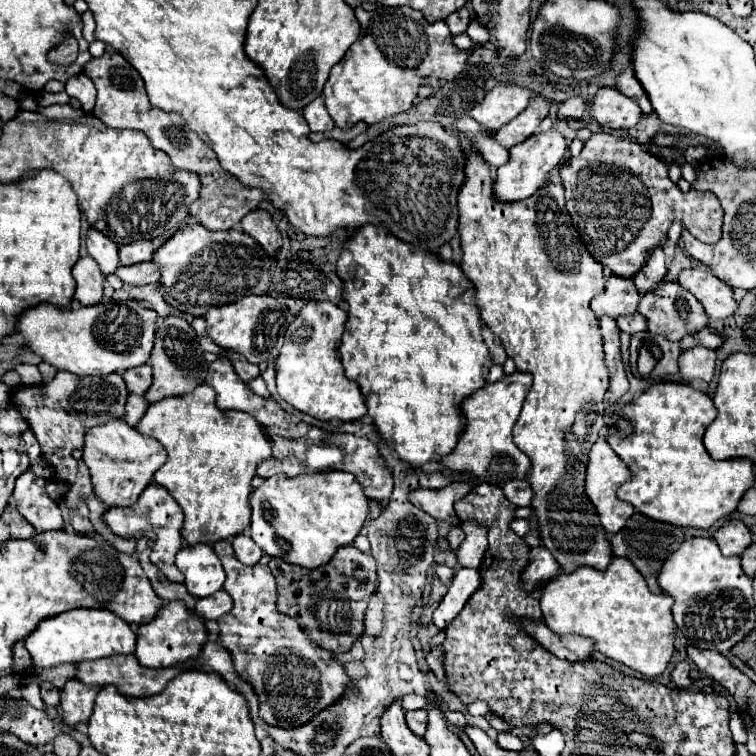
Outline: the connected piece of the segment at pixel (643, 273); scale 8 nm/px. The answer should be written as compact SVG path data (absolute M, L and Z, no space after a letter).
M656 246L656 250L652 250L652 254L648 256L648 262L632 276L638 292L648 292L654 290L658 284L664 282L666 276L666 262L664 262L664 252L662 246Z

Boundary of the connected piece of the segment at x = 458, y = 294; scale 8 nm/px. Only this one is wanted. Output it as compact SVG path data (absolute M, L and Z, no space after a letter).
M364 224L360 230L356 230L346 240L346 244L342 248L342 254L336 262L336 274L344 282L342 298L348 302L348 322L346 322L346 332L344 332L342 344L340 344L342 364L344 364L344 370L346 370L346 378L356 378L356 382L360 384L364 402L368 406L368 414L374 418L374 424L376 424L378 432L382 434L386 444L410 466L422 466L430 460L440 460L440 458L448 456L448 452L454 450L454 446L458 442L458 436L464 428L464 416L460 412L460 402L486 384L484 366L486 364L492 366L492 358L490 358L488 348L486 348L486 344L482 340L482 334L480 334L482 320L480 320L480 310L478 310L476 298L474 298L476 288L470 284L470 280L466 278L466 274L460 270L458 264L444 262L440 256L428 254L428 250L408 246L406 242L400 242L392 232L386 232L382 226L372 226L372 224Z

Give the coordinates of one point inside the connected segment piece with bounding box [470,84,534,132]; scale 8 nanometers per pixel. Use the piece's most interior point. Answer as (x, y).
(505, 101)

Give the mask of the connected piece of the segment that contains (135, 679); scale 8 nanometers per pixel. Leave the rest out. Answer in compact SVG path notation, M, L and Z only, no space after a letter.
M130 654L130 656L108 656L108 658L100 658L100 660L88 660L88 662L80 662L76 672L76 680L84 682L86 686L92 688L104 688L104 686L116 686L116 690L128 698L140 698L140 696L154 696L160 690L164 690L164 686L180 672L192 668L192 662L186 662L182 666L172 666L172 668L142 668L138 664L138 660Z

